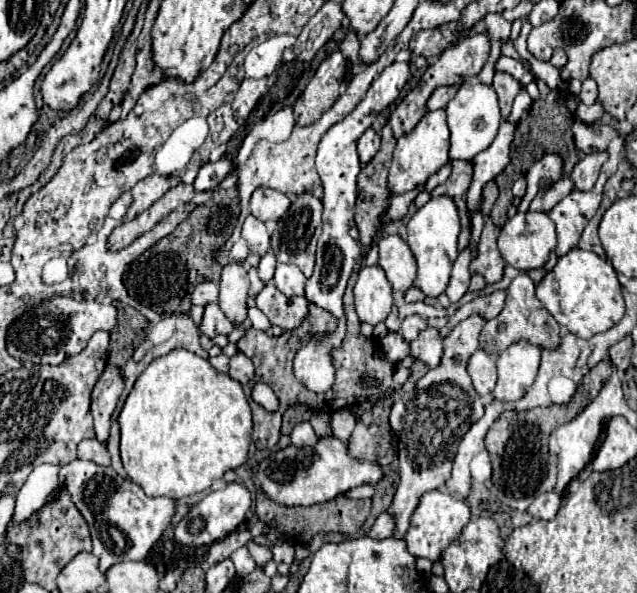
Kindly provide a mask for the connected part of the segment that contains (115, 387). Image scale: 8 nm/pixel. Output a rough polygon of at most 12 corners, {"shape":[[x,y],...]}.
{"shape":[[107,365],[91,393],[95,437],[109,439],[123,393],[121,371]]}

